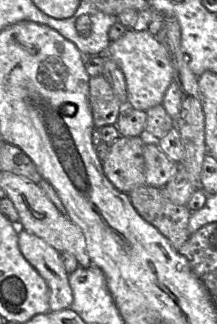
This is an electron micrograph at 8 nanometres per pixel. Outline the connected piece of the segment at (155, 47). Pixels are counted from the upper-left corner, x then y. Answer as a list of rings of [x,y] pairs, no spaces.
[[[127,29],[122,37],[110,42],[107,55],[124,74],[127,85],[127,100],[133,108],[146,111],[162,104],[168,87],[174,82],[174,69],[168,48],[160,36]]]

